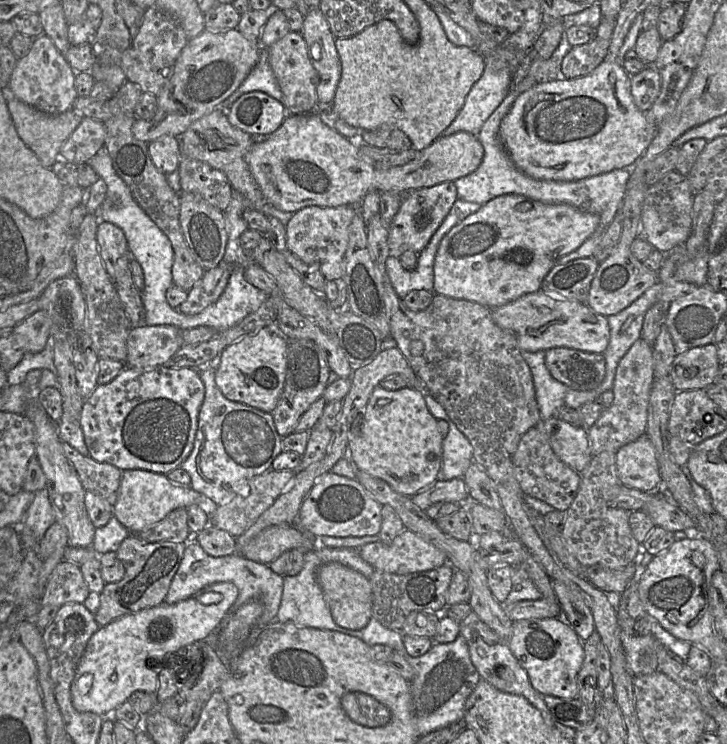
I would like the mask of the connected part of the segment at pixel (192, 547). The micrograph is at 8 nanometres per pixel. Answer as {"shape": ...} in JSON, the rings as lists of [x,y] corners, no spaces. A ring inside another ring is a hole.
{"shape":[[[191,537],[186,543],[183,559],[172,579],[164,602],[169,605],[178,603],[194,596],[205,587],[220,582],[231,582],[238,588],[238,598],[231,609],[232,611],[251,600],[258,599],[264,606],[259,626],[276,620],[283,594],[284,576],[273,572],[269,565],[249,560],[239,553],[212,557],[204,551],[194,537]]]}

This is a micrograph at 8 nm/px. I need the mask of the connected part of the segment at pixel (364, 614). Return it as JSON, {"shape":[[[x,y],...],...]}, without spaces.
{"shape":[[[337,562],[321,565],[316,571],[316,578],[337,625],[351,630],[360,630],[367,626],[373,616],[370,579]]]}

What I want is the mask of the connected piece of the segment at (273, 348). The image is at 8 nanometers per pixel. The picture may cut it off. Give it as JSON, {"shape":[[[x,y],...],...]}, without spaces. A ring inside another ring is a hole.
{"shape":[[[265,326],[228,345],[219,355],[215,381],[231,400],[271,413],[282,393],[287,370],[287,339],[274,327]]]}

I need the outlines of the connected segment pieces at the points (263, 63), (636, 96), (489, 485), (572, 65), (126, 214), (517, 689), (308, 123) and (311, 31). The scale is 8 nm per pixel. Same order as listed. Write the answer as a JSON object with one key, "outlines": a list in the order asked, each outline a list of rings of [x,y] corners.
{"outlines":[[[[262,46],[258,62],[239,88],[223,102],[222,109],[226,111],[242,95],[254,91],[264,92],[283,104],[282,91],[270,67],[267,50],[262,49]]],[[[653,66],[631,76],[631,95],[634,103],[642,112],[647,112],[658,98],[661,90],[661,76]]],[[[473,461],[470,464],[463,476],[463,480],[469,496],[476,502],[497,511],[503,510],[493,482],[476,462]]],[[[595,37],[587,44],[574,46],[563,58],[561,73],[565,79],[575,79],[593,72],[605,59],[610,41]]],[[[102,147],[88,161],[88,164],[107,185],[106,198],[96,215],[99,223],[108,222],[118,226],[124,233],[131,256],[136,259],[144,273],[144,289],[140,292],[145,308],[145,326],[154,325],[196,325],[192,315],[185,315],[179,309],[172,308],[166,299],[167,290],[173,285],[172,266],[174,253],[172,244],[164,232],[152,221],[133,199],[130,189],[115,172],[111,158]]],[[[473,611],[459,622],[459,627],[460,634],[467,641],[470,659],[477,669],[480,678],[502,692],[523,696],[541,712],[549,725],[556,725],[556,722],[543,700],[543,695],[537,692],[531,685],[527,672],[511,652],[508,646],[508,640],[503,640]]],[[[311,112],[303,115],[288,115],[280,128],[268,135],[265,141],[253,143],[246,160],[267,203],[278,210],[294,213],[307,206],[359,206],[370,191],[379,193],[393,191],[405,194],[443,182],[454,182],[473,173],[480,166],[483,156],[484,148],[476,135],[457,132],[450,136],[439,137],[414,160],[403,166],[378,169],[361,156],[354,140],[349,140],[334,130],[318,112]]],[[[310,8],[304,16],[301,34],[318,74],[317,108],[331,110],[341,78],[341,62],[329,24],[320,8]]]]}

